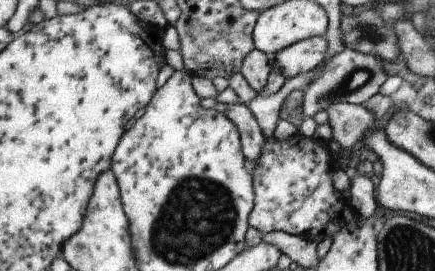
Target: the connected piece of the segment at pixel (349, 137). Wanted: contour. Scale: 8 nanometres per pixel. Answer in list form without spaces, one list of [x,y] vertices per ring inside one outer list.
[[[333,103],[325,109],[325,113],[331,127],[331,140],[343,151],[349,151],[365,129],[378,121],[374,113],[361,104]]]

